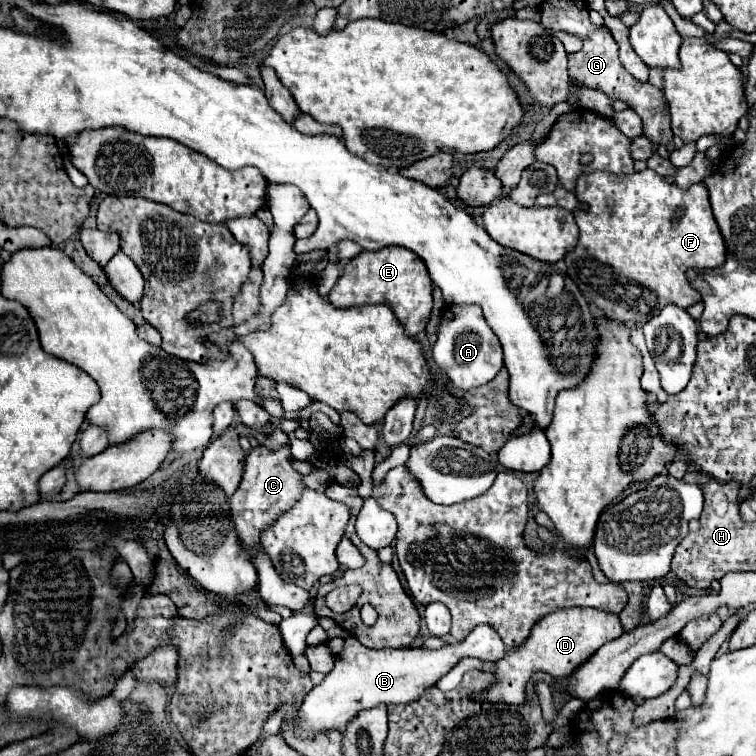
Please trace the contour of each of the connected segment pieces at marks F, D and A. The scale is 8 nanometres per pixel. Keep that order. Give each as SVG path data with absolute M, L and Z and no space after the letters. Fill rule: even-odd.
M649 168L625 176L591 172L579 176L575 194L577 200L587 208L577 208L573 212L579 226L579 242L575 250L565 256L567 274L573 278L573 282L577 282L579 290L611 320L645 324L667 304L675 304L679 308L693 306L701 300L701 296L691 288L685 272L689 268L714 269L725 262L725 240L713 218L709 194L703 182L693 184L689 190L681 190L677 184L657 176Z
M557 610L545 616L537 626L531 630L531 636L519 650L507 650L505 658L499 660L493 672L499 682L491 686L487 692L479 694L479 700L485 702L505 702L505 704L523 704L525 702L525 686L533 672L541 670L551 674L553 678L567 678L571 676L585 660L589 660L603 644L619 638L623 634L621 622L617 614L607 614L601 610Z
M451 304L445 308L437 342L433 346L433 360L437 368L447 374L453 390L473 390L497 376L497 372L503 368L503 350L499 338L483 316L481 306Z

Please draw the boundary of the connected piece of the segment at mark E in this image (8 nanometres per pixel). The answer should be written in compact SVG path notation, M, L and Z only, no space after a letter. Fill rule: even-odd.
M387 246L377 252L361 252L343 266L337 284L329 292L329 302L335 308L353 308L365 304L387 304L395 312L397 320L405 326L409 336L417 336L425 330L429 312L433 306L433 284L423 260L407 248Z

